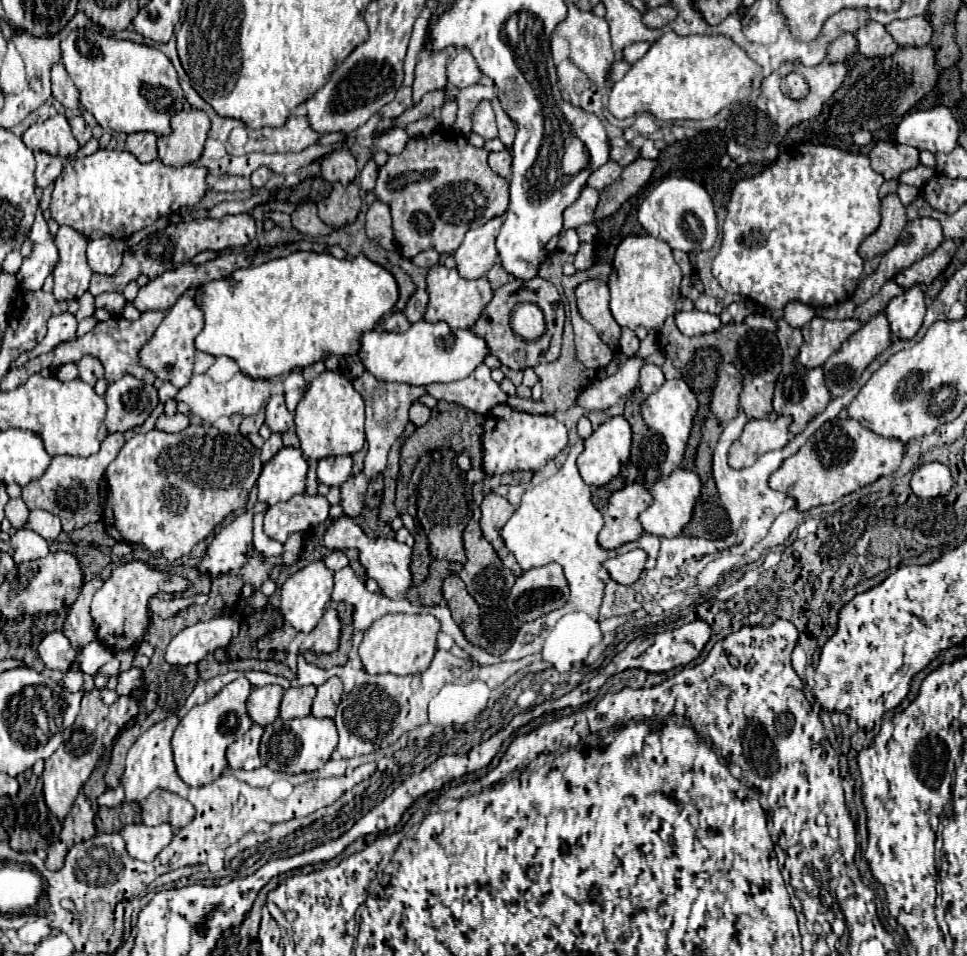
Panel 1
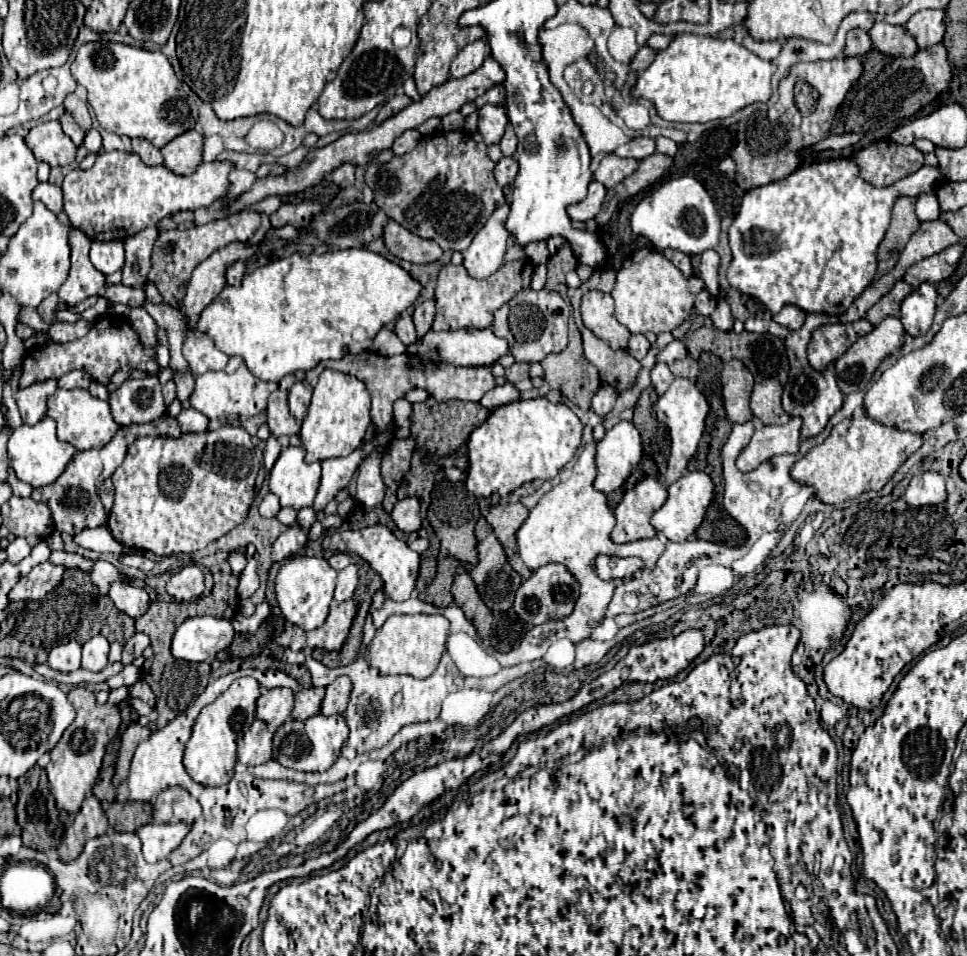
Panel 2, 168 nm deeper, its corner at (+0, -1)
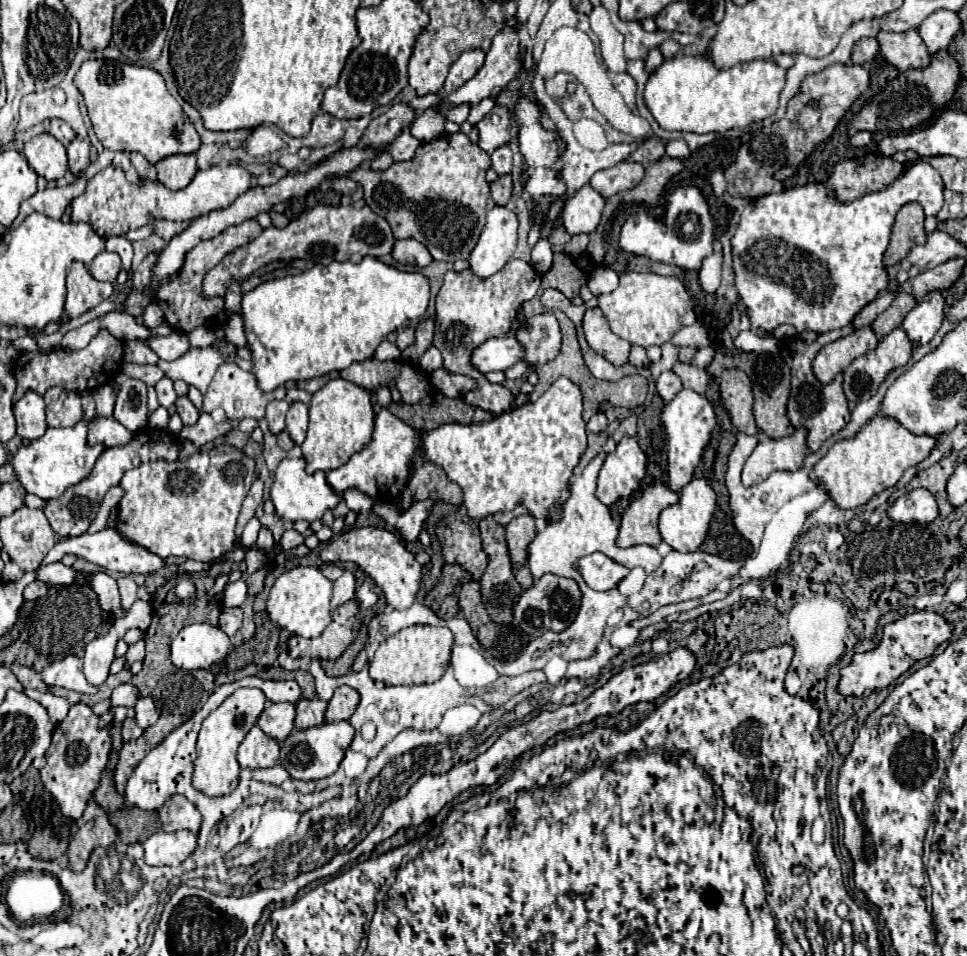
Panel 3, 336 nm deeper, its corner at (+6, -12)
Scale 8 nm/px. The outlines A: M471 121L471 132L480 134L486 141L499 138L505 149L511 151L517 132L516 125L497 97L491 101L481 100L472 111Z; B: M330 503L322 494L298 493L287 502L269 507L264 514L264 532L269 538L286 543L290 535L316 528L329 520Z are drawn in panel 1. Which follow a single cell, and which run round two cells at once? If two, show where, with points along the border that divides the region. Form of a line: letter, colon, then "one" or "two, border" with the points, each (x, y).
A: two, border (491, 101), (490, 105), (495, 117), (499, 137)
B: one

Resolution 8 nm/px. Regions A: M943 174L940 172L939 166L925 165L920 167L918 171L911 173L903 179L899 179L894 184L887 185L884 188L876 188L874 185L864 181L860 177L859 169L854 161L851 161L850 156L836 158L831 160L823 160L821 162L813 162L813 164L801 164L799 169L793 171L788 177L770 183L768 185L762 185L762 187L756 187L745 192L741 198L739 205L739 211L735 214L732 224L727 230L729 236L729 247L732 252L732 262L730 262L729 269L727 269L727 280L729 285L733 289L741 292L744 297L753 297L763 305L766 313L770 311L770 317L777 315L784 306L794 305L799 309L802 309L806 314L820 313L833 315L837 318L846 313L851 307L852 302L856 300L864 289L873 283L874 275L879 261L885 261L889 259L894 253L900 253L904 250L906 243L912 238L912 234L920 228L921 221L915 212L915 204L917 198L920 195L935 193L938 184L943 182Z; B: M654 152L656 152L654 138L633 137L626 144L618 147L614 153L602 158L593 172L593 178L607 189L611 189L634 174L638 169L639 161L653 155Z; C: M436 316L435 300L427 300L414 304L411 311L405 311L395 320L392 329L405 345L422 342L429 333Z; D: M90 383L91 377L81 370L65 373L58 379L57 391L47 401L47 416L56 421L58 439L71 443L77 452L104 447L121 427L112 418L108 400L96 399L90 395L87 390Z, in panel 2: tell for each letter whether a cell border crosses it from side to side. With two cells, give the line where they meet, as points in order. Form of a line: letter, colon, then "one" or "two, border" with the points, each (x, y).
A: two, border (917, 197), (900, 196), (893, 203), (889, 225), (877, 248), (876, 257), (879, 260)
B: two, border (614, 153), (618, 156), (635, 158), (638, 161)
C: two, border (411, 310), (414, 326), (417, 341)
D: two, border (58, 388), (72, 388), (86, 389)

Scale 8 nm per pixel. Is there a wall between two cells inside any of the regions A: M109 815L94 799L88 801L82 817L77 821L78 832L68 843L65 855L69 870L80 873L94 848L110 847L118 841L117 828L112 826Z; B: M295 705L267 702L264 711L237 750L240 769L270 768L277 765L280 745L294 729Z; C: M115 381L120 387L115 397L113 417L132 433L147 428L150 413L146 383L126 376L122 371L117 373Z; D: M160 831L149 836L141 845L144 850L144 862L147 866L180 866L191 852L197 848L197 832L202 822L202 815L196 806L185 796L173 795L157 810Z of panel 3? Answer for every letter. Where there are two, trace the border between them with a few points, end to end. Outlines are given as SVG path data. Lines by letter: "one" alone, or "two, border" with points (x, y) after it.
A: one
B: two, border (257, 724), (265, 733), (279, 742)
C: one
D: two, border (160, 830), (175, 831), (187, 829), (196, 833)

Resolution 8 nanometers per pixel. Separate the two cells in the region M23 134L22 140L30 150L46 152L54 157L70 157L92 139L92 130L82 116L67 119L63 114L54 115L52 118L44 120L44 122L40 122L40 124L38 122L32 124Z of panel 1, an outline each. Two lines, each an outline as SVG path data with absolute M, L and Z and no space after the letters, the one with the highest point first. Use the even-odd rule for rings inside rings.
M63 114L54 115L40 124L32 124L23 134L22 140L30 150L46 152L54 157L70 157L80 148Z
M82 116L68 119L68 122L70 123L72 134L80 147L92 139L92 130Z

